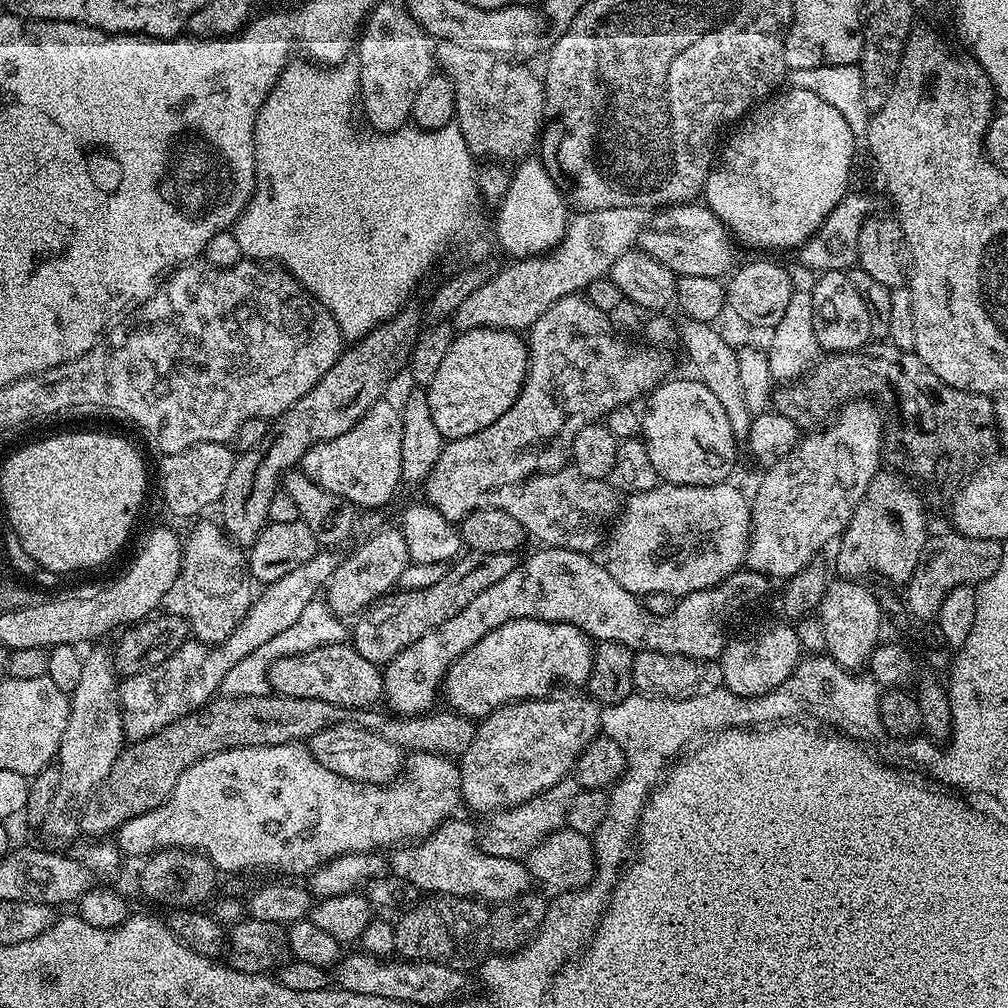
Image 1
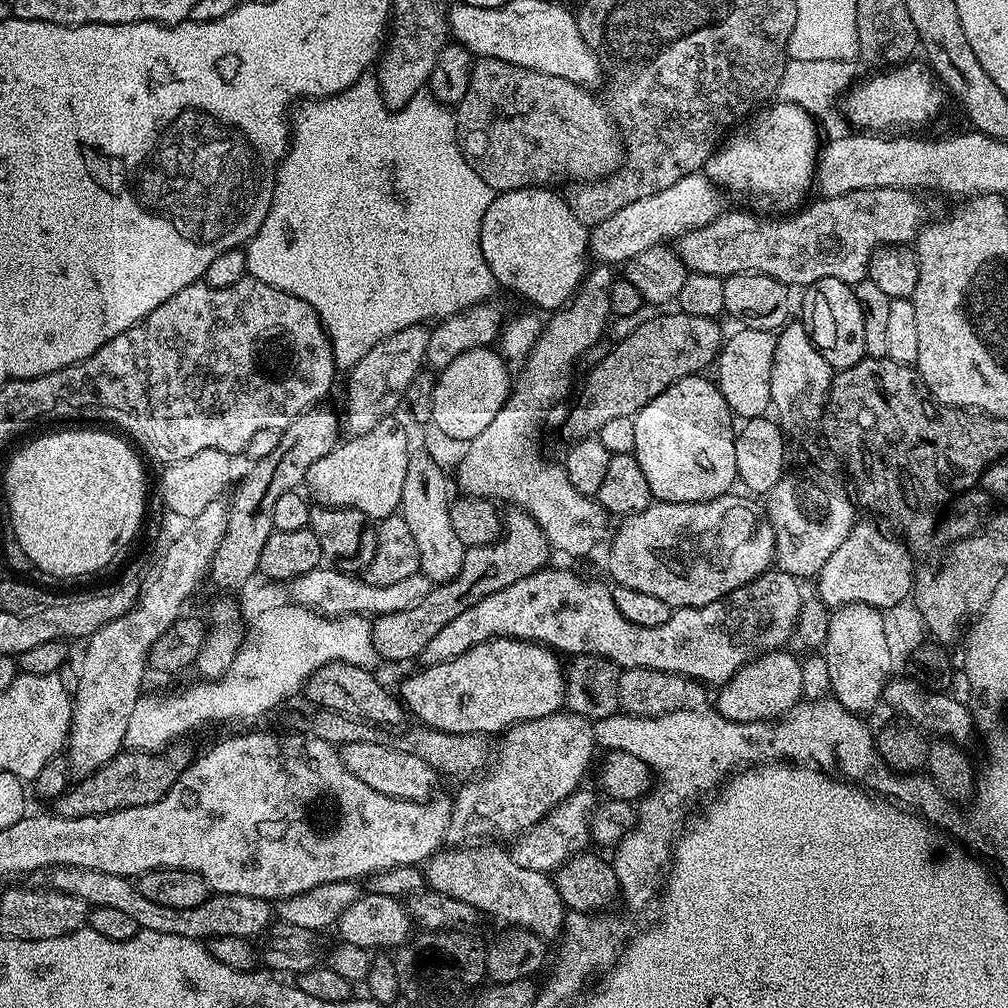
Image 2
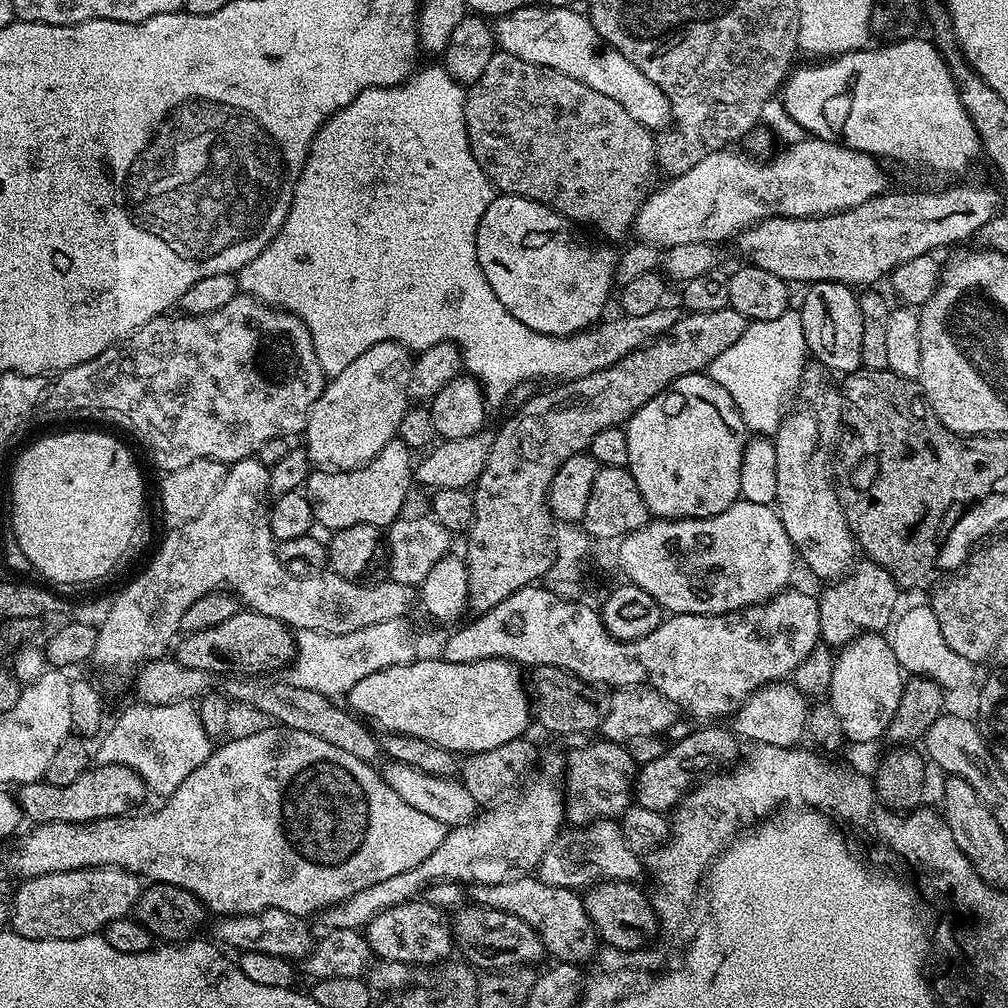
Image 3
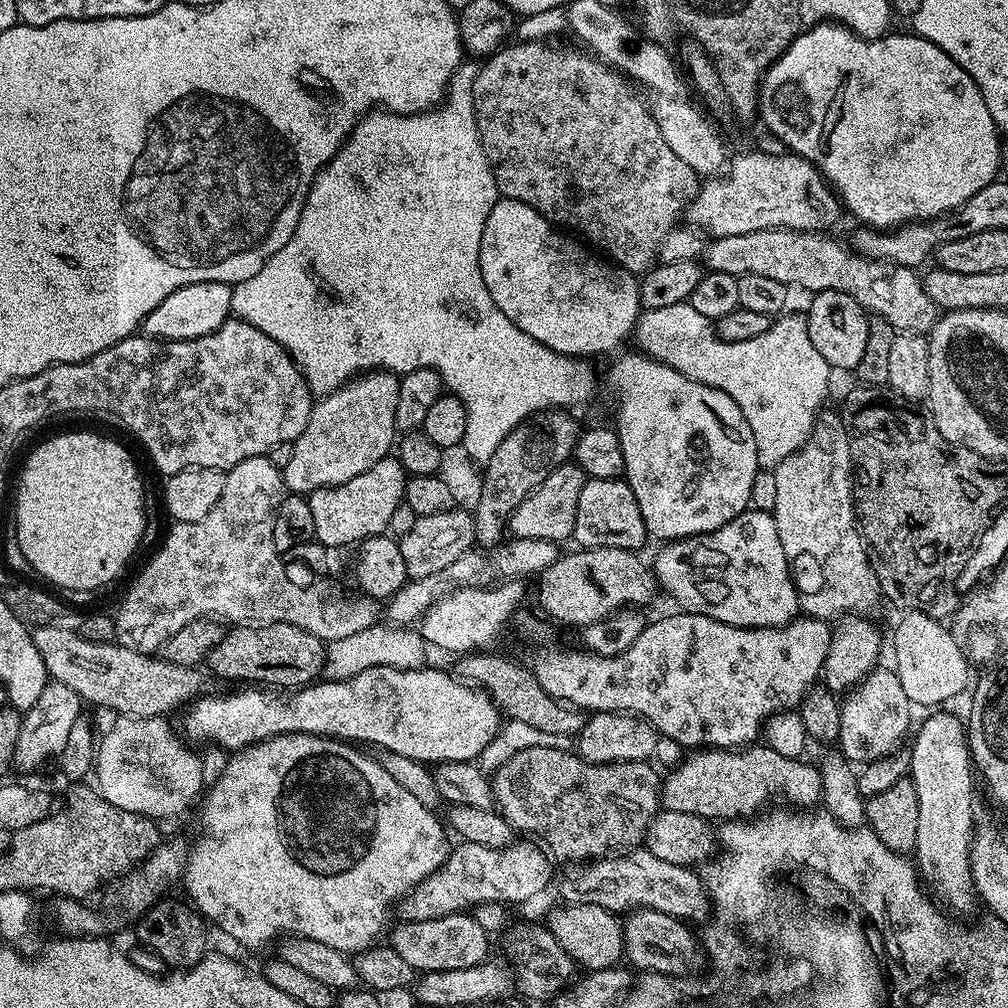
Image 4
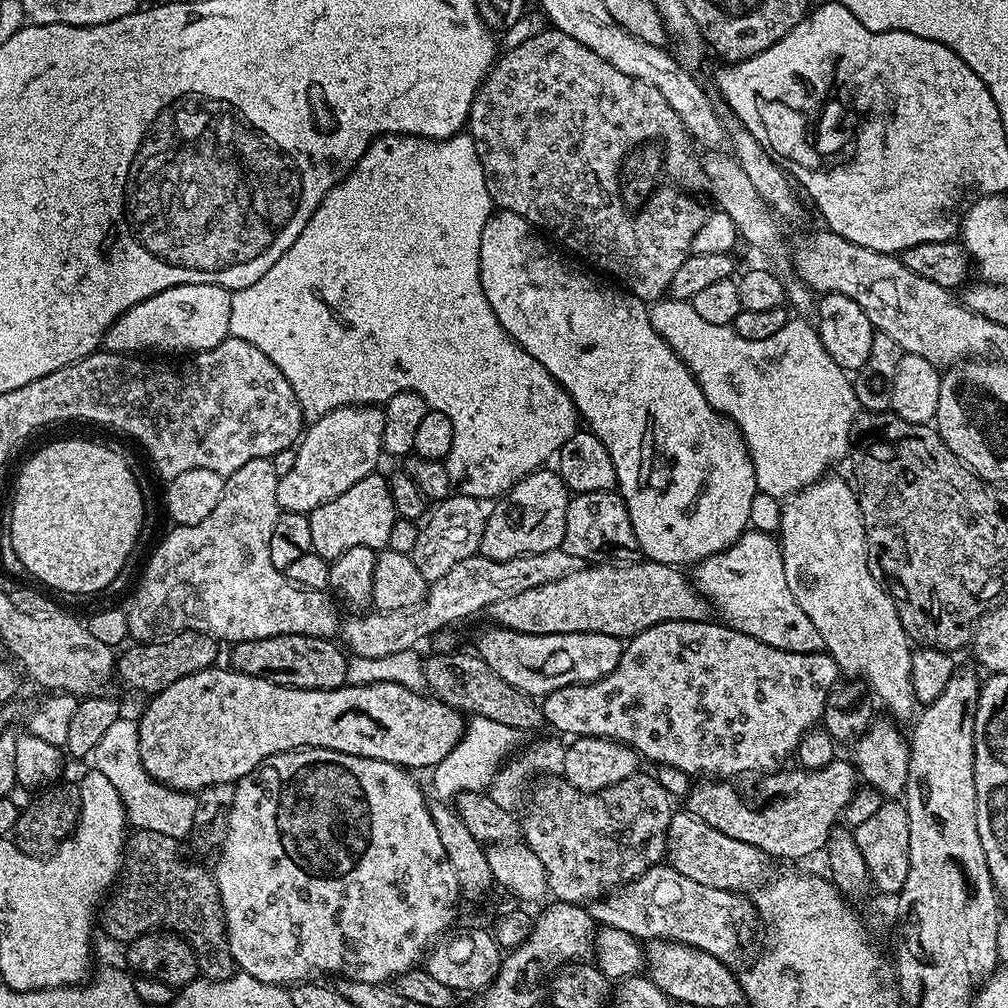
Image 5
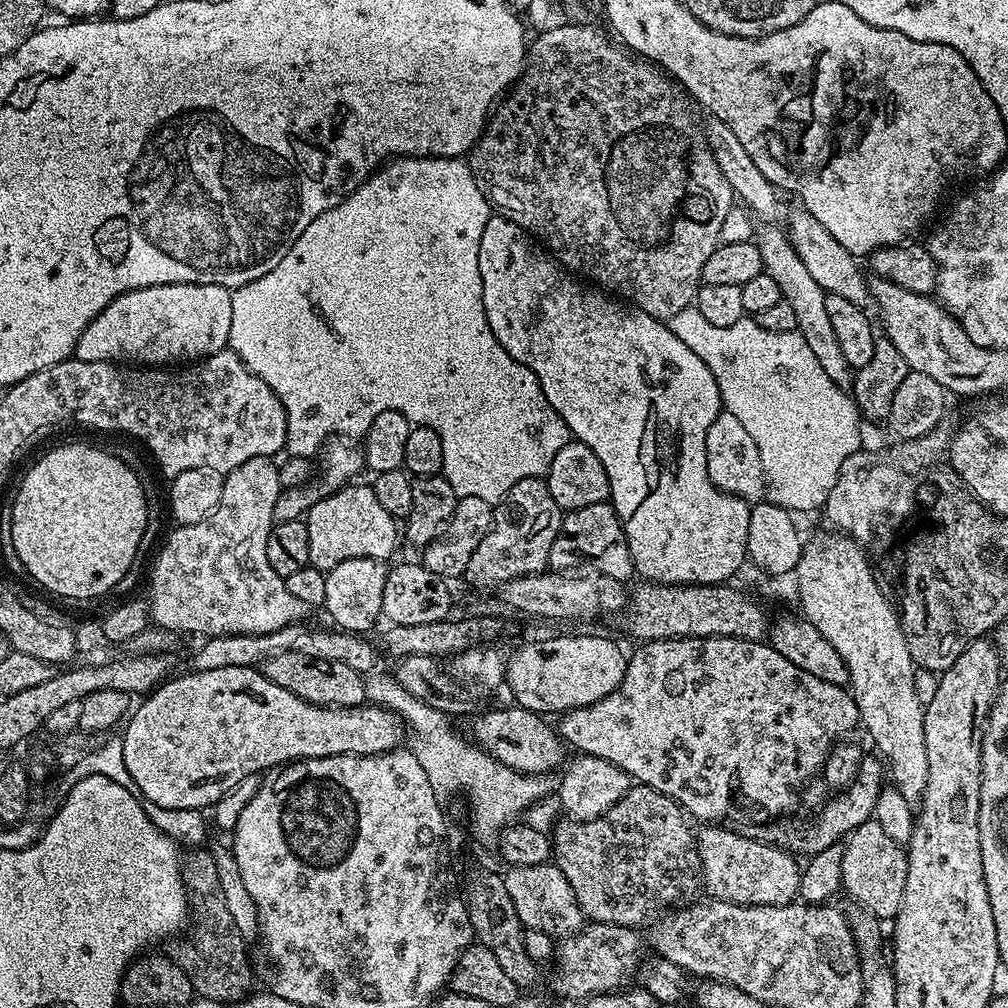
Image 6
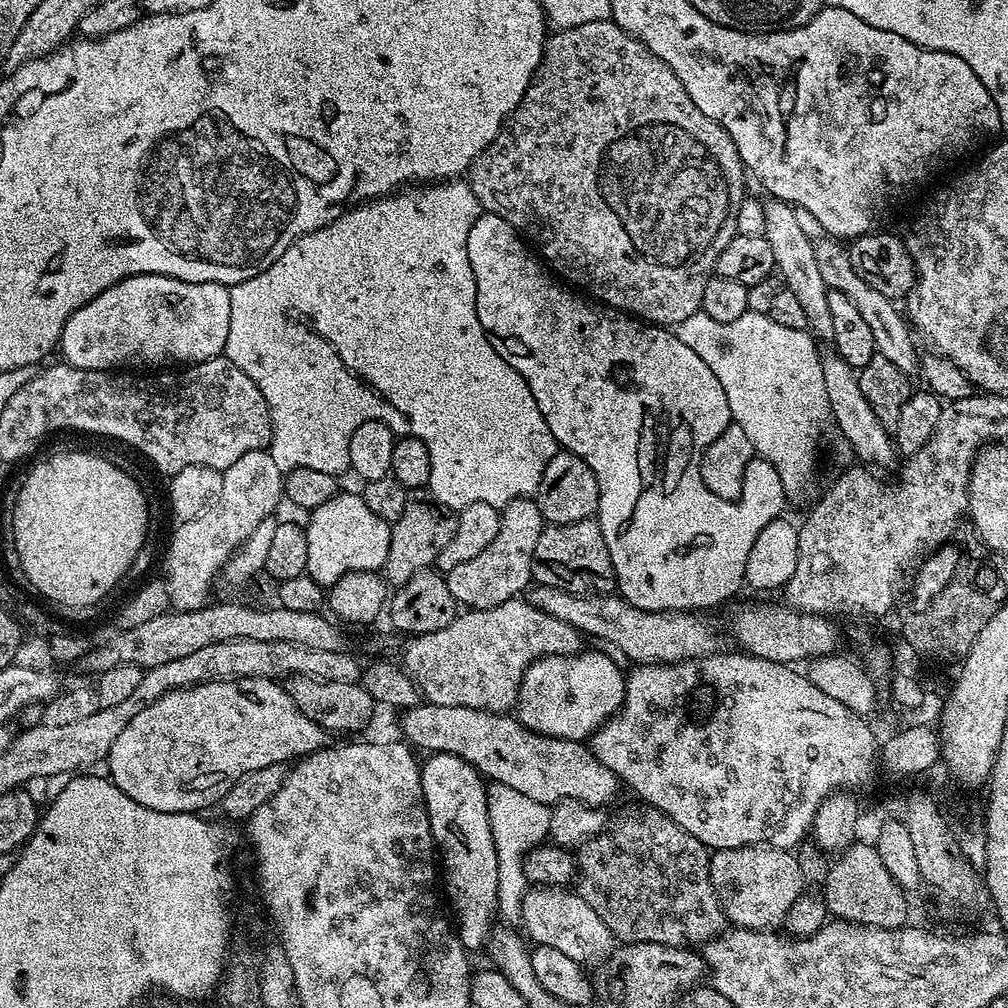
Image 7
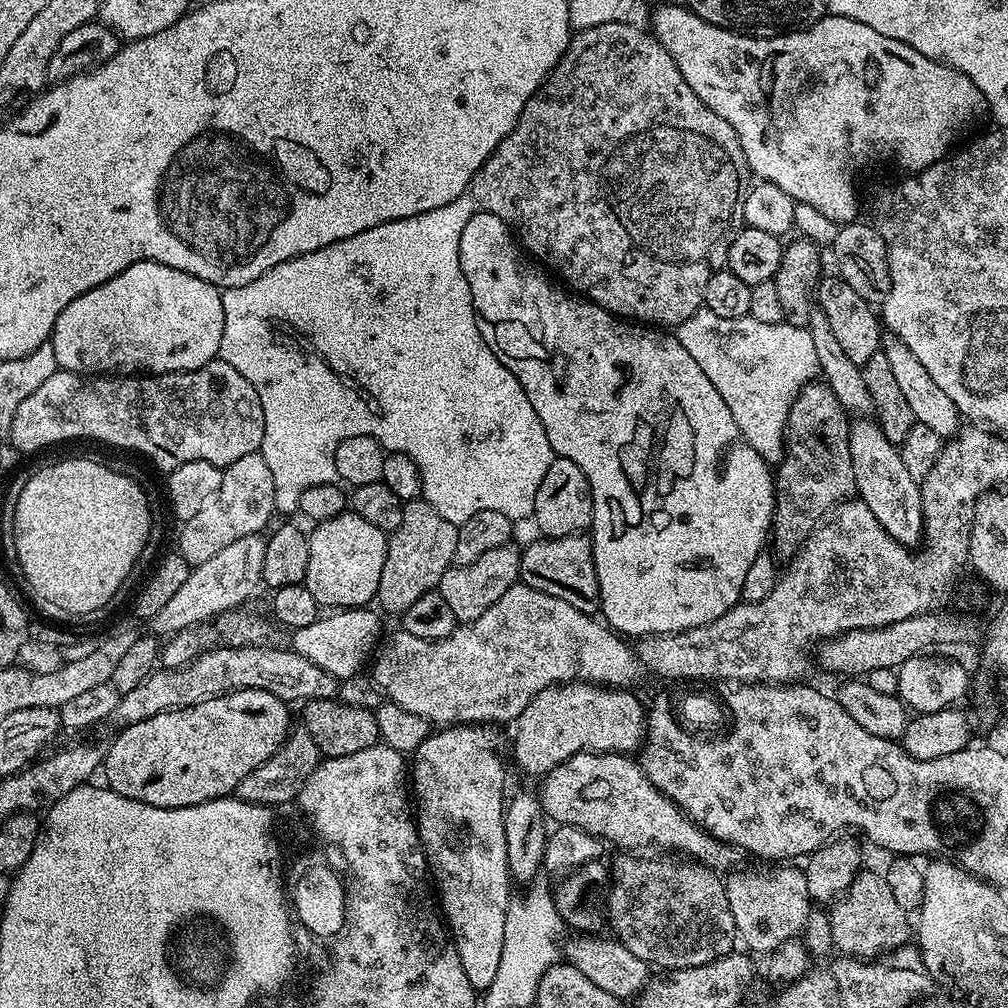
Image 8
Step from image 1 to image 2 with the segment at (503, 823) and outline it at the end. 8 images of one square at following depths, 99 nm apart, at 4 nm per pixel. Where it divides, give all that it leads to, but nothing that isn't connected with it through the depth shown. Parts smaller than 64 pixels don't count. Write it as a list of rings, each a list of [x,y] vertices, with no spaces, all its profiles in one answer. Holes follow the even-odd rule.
[[[581,786],[558,806],[554,806],[533,828],[528,829],[511,845],[513,846],[510,848],[512,860],[518,862],[518,866],[526,866],[526,870],[538,870],[552,874],[567,860],[585,851],[592,844],[590,821],[598,804],[597,793],[593,792],[588,789],[588,786]]]

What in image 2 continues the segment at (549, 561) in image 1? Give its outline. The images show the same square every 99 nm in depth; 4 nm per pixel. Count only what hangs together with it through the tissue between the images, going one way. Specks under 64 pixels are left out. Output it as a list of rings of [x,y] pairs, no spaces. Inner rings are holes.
[[[545,566],[534,574],[526,574],[526,578],[518,578],[506,590],[498,590],[498,594],[490,594],[490,598],[482,598],[482,602],[474,602],[470,610],[458,614],[454,622],[442,626],[434,638],[430,638],[430,646],[422,654],[425,665],[441,664],[458,658],[458,654],[466,654],[474,646],[487,640],[496,640],[500,636],[509,636],[515,640],[530,640],[534,644],[543,644],[557,653],[573,656],[601,656],[613,660],[622,670],[625,668],[649,668],[673,672],[679,676],[688,676],[705,685],[723,686],[734,678],[739,668],[749,660],[756,659],[758,654],[781,651],[791,641],[792,632],[799,621],[799,612],[806,599],[800,593],[801,581],[789,572],[769,570],[758,578],[751,580],[746,586],[740,586],[726,598],[718,602],[710,602],[710,606],[701,608],[678,608],[673,611],[669,620],[662,626],[636,626],[622,616],[618,606],[614,604],[612,588],[609,585],[595,584],[592,580],[583,580],[564,568]]]

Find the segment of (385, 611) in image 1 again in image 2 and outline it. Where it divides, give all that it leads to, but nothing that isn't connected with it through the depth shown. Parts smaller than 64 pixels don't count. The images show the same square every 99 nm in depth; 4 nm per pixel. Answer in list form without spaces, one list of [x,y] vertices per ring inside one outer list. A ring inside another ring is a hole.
[[[519,510],[509,513],[508,520],[506,516],[506,535],[486,546],[467,549],[462,570],[450,582],[435,585],[430,594],[426,594],[418,606],[410,606],[410,610],[398,610],[398,614],[377,616],[372,620],[374,650],[381,661],[412,660],[415,656],[417,659],[426,646],[430,646],[430,638],[434,638],[442,626],[454,622],[458,614],[470,610],[474,602],[482,602],[482,598],[506,590],[506,586],[518,582],[518,578],[526,578],[526,574],[534,574],[549,563],[550,545],[538,522]]]

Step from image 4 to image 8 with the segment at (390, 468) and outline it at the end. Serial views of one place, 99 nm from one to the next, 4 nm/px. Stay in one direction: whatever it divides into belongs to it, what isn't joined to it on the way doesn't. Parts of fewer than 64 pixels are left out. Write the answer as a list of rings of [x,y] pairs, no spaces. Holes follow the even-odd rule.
[[[351,510],[342,511],[329,520],[319,521],[313,528],[316,529],[308,532],[310,562],[306,562],[304,584],[310,590],[310,594],[314,594],[314,602],[318,602],[324,610],[362,608],[371,605],[376,600],[382,566],[386,562],[389,533],[378,530],[378,526],[366,522],[366,518]]]

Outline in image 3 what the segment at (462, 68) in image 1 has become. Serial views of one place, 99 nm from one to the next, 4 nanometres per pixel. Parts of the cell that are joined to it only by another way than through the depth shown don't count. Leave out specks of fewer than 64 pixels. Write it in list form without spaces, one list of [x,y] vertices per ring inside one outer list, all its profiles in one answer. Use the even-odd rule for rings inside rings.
[[[497,50],[486,65],[486,70],[482,70],[482,78],[475,80],[467,89],[464,97],[464,117],[466,118],[470,150],[478,162],[478,166],[482,166],[482,170],[488,175],[488,180],[497,193],[542,202],[546,207],[553,208],[555,212],[562,214],[577,225],[593,224],[605,236],[601,237],[608,242],[616,242],[612,240],[620,240],[627,232],[629,235],[633,231],[638,210],[648,199],[650,189],[653,187],[652,175],[657,175],[658,172],[656,140],[653,133],[649,129],[643,128],[638,122],[634,122],[634,118],[630,118],[627,110],[618,106],[618,102],[614,102],[614,98],[606,98],[606,94],[598,94],[598,90],[590,90],[590,86],[586,86],[558,70],[550,70],[546,66],[538,66],[534,62],[522,62],[522,58],[514,58],[514,54],[506,54]]]

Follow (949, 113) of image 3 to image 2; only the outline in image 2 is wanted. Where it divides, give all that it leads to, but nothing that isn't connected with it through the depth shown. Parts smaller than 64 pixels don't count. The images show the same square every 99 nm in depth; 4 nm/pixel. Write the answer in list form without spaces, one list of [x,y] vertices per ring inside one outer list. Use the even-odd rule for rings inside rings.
[[[905,62],[889,67],[883,71],[886,73],[872,76],[869,80],[861,79],[859,83],[848,89],[842,100],[842,112],[853,129],[867,130],[872,134],[888,134],[893,130],[920,130],[916,128],[930,123],[943,110],[944,100],[946,101],[945,89],[938,83],[927,63],[916,63]]]

